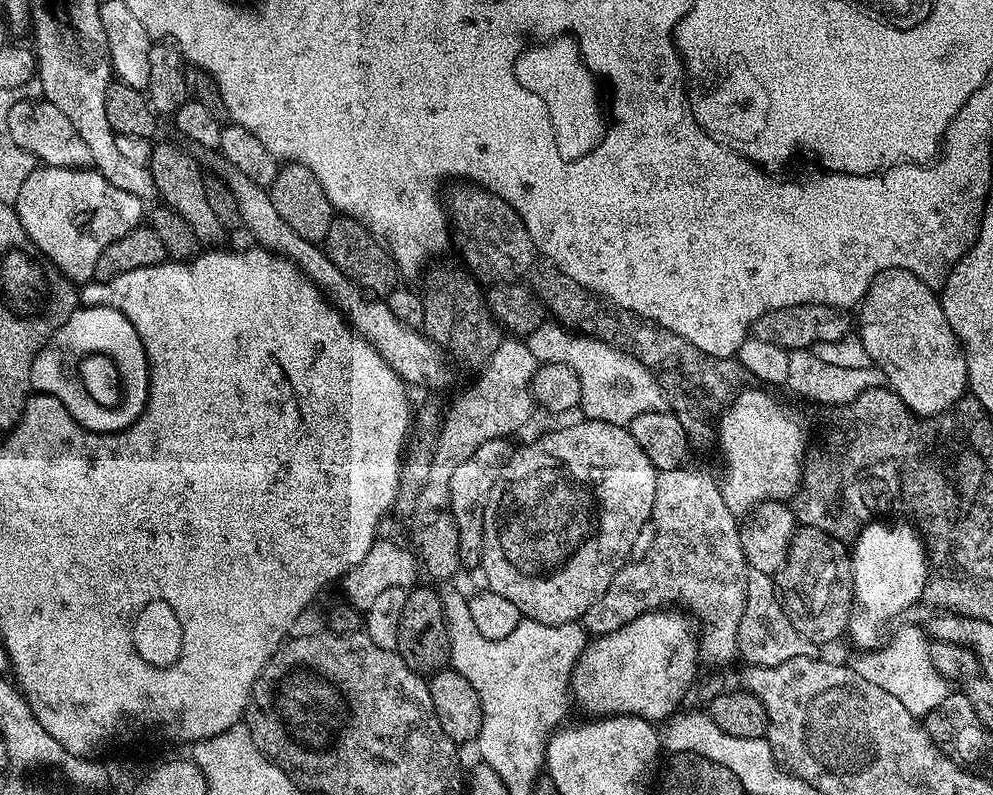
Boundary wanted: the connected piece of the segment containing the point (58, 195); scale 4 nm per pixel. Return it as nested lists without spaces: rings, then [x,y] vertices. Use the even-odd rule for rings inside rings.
[[[37,166],[33,172],[22,182],[22,194],[18,194],[14,205],[18,218],[30,234],[34,246],[42,250],[54,266],[63,276],[67,276],[73,284],[83,286],[95,277],[98,257],[102,250],[110,246],[110,242],[118,242],[122,234],[130,234],[130,230],[141,227],[146,216],[145,201],[140,200],[134,194],[126,194],[126,190],[118,190],[118,186],[110,186],[102,174],[91,167],[83,168],[50,168]]]

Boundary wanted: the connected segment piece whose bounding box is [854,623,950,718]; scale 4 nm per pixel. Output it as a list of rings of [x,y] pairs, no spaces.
[[[903,624],[899,625],[901,628],[893,640],[891,637],[883,646],[860,654],[854,661],[854,667],[858,674],[862,674],[862,678],[866,678],[866,682],[874,682],[874,686],[886,690],[886,694],[894,694],[894,698],[898,698],[898,702],[902,702],[912,716],[927,718],[935,708],[942,706],[950,694],[950,684],[942,674],[938,674],[930,658],[932,640],[929,633],[925,629],[924,633],[916,624]]]

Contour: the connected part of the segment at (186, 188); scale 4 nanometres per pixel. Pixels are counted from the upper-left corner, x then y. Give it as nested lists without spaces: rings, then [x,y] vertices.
[[[157,143],[152,149],[148,159],[147,168],[154,178],[157,197],[167,207],[173,208],[186,222],[190,222],[190,230],[194,230],[197,241],[201,245],[208,246],[215,236],[225,235],[226,229],[214,218],[214,210],[210,210],[210,202],[206,202],[206,186],[204,178],[205,169],[200,169],[200,164],[184,148],[179,148],[176,144]]]

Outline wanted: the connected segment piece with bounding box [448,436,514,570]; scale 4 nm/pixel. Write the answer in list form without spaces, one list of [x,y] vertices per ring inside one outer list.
[[[499,436],[490,442],[482,442],[462,466],[456,467],[450,478],[450,502],[448,508],[458,528],[458,548],[460,550],[460,562],[465,569],[480,568],[480,559],[484,549],[484,507],[488,501],[490,490],[494,490],[494,482],[502,475],[509,456],[512,455],[513,445],[508,445],[505,437]]]

